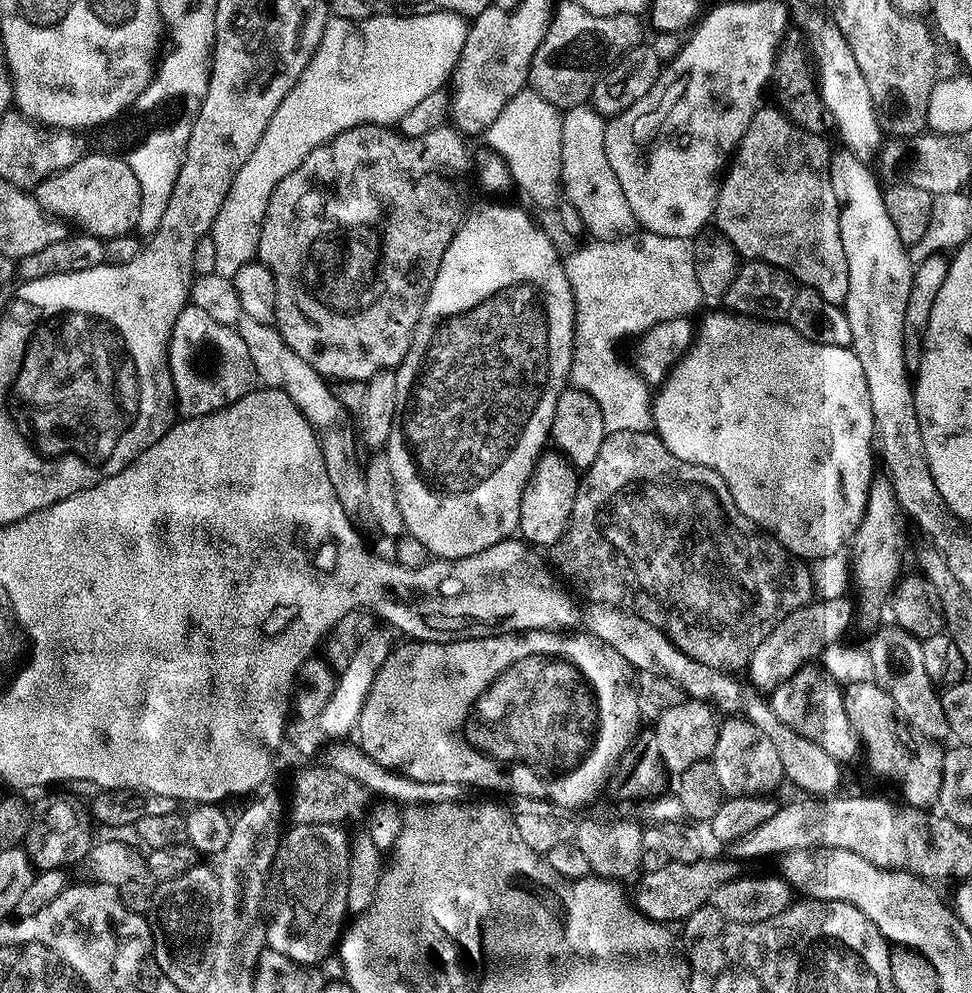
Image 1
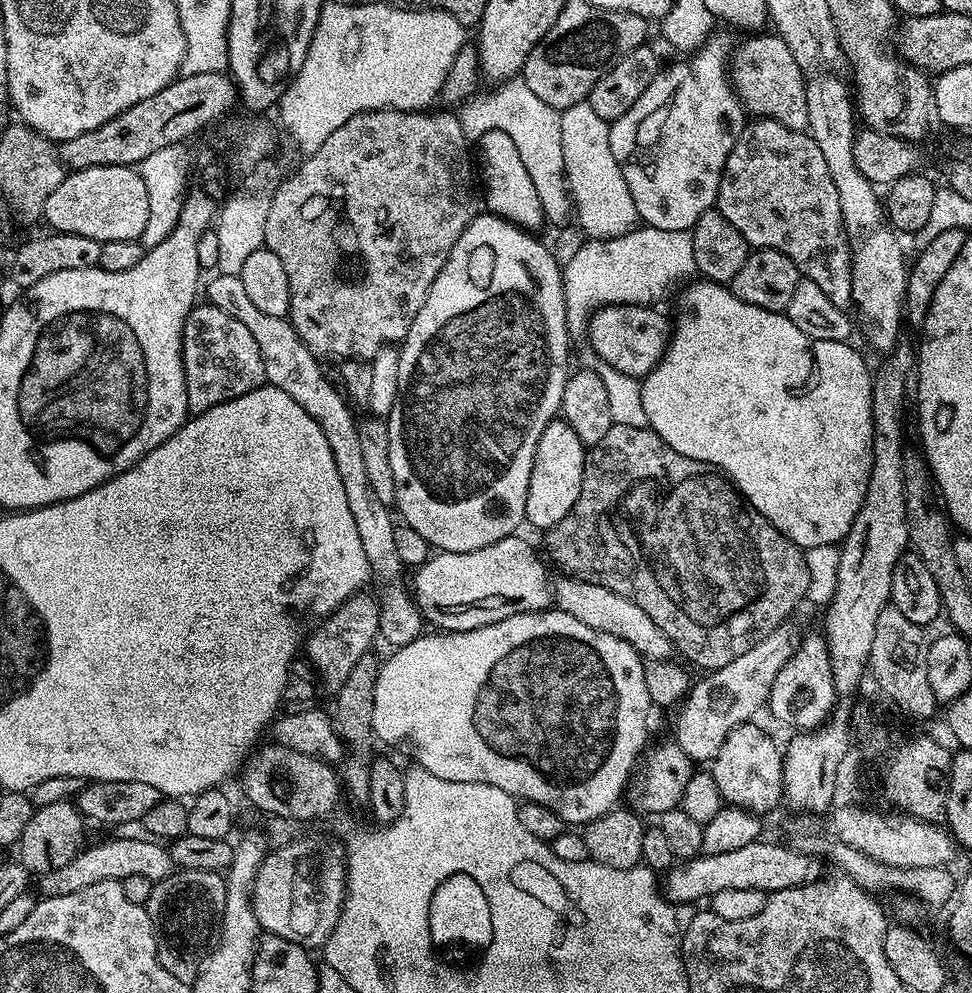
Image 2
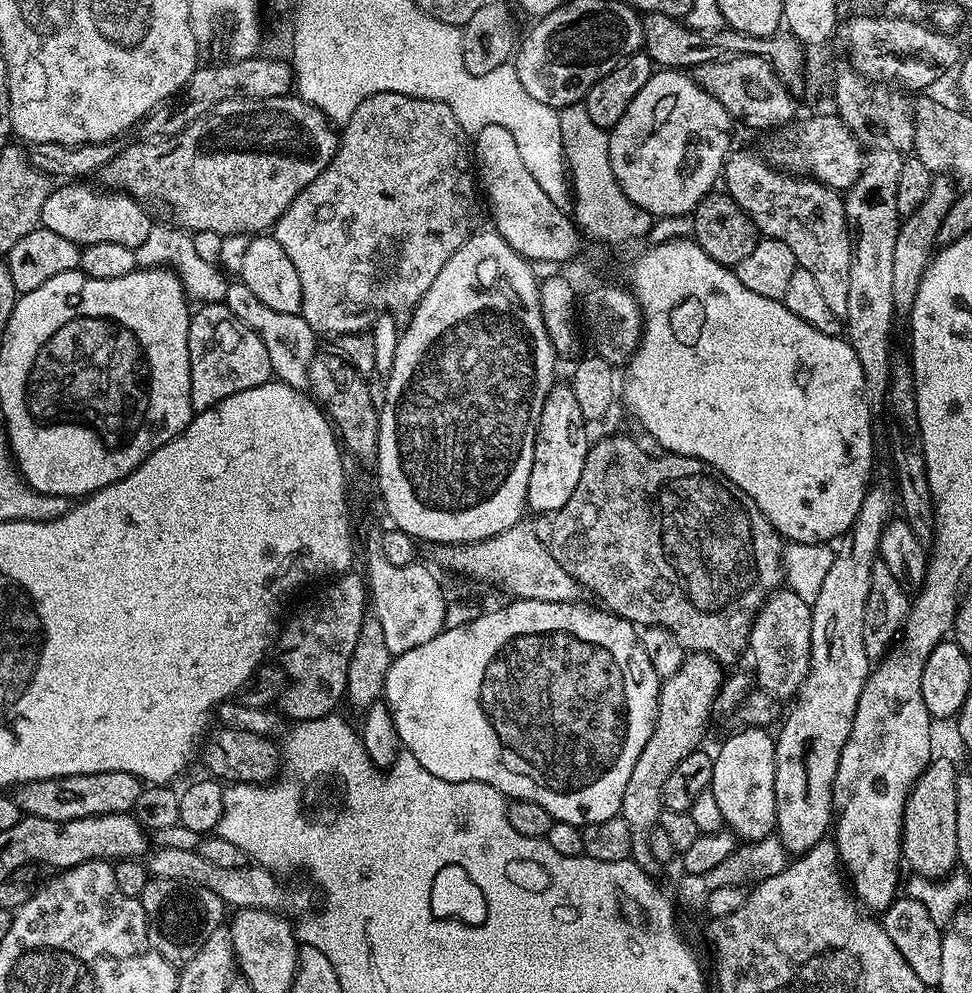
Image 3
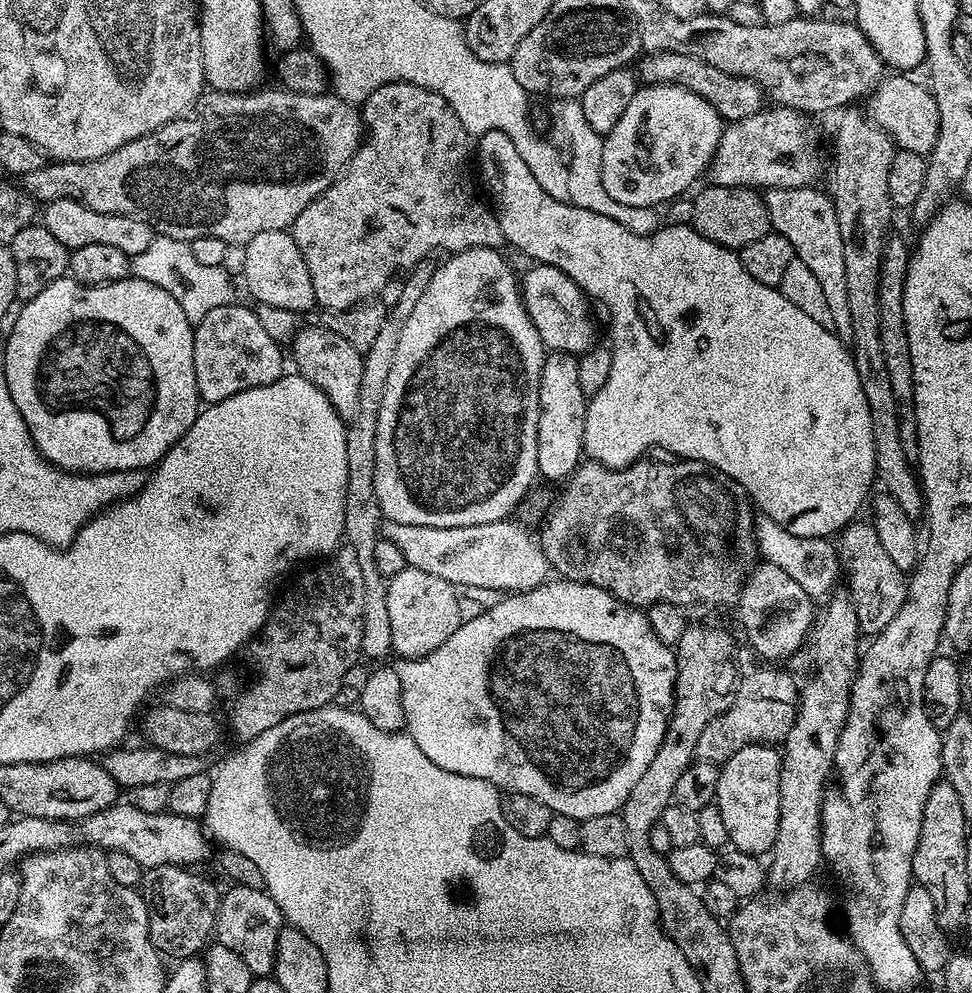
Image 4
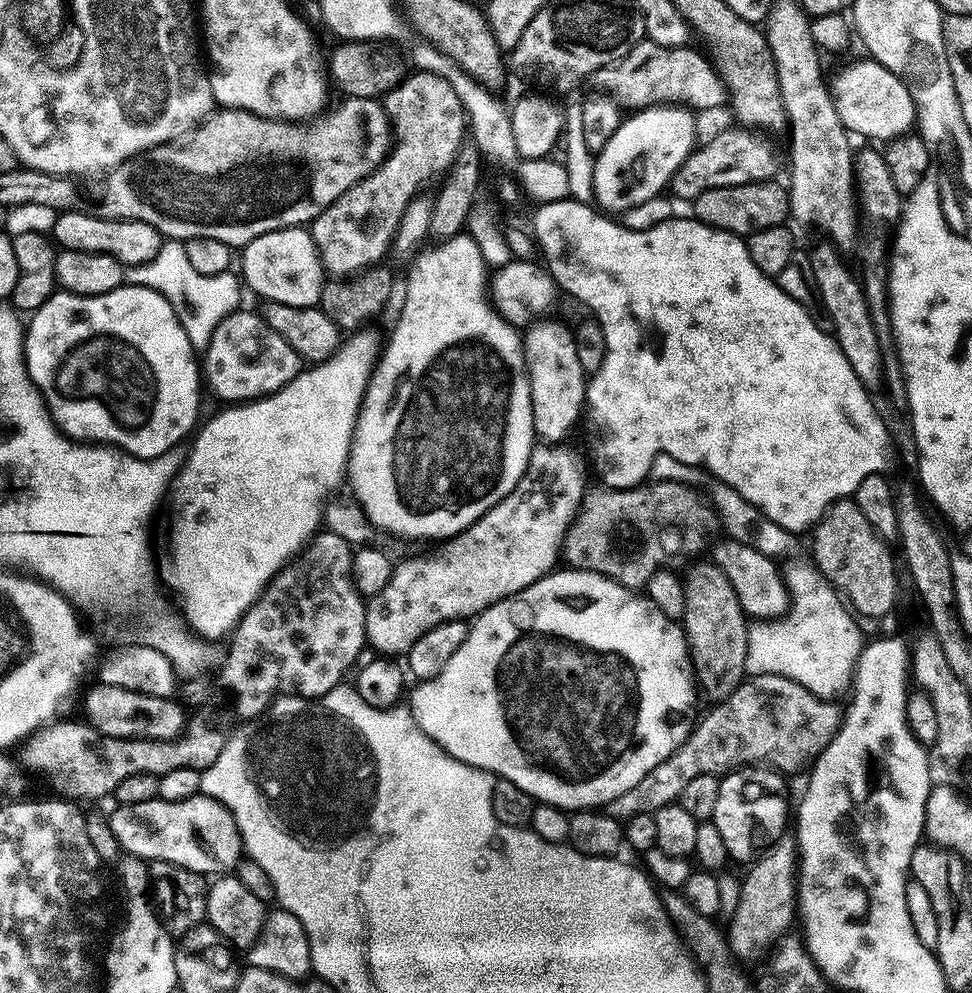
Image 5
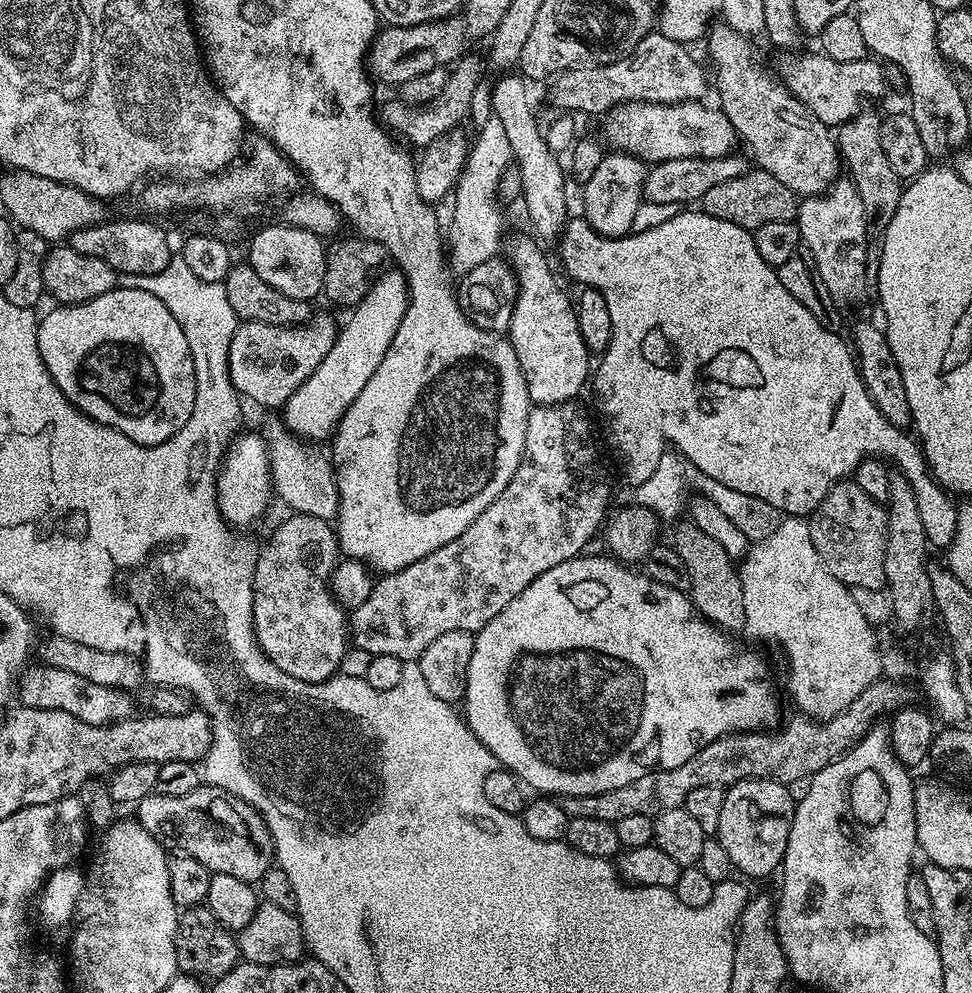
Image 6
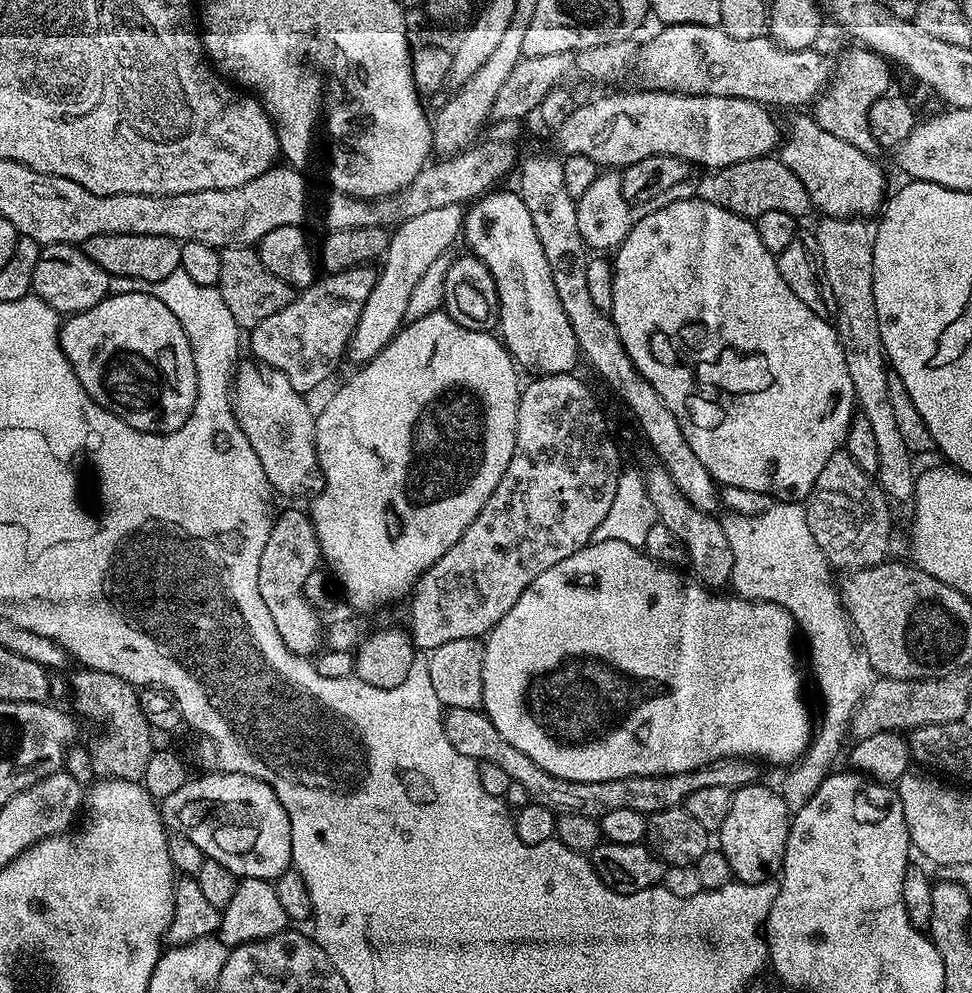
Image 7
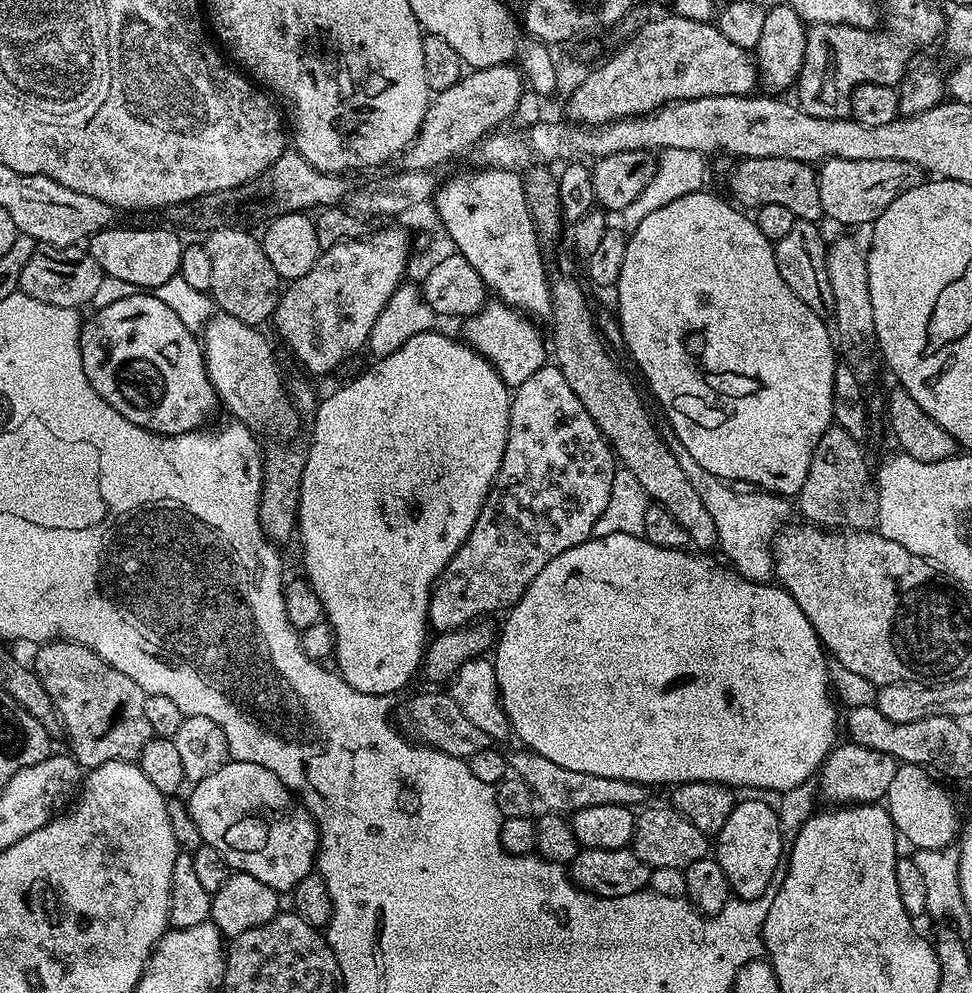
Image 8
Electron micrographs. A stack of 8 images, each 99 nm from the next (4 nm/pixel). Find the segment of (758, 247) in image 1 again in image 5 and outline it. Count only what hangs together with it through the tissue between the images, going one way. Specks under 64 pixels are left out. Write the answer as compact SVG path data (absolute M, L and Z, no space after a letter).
M823 243L810 248L810 255L816 285L820 288L824 309L832 323L831 331L842 354L846 354L850 366L854 366L854 374L858 374L865 388L875 389L875 384L880 384L884 375L884 355L880 353L878 334L874 334L874 322L870 322L870 310L866 306L864 290L853 270L851 272L844 265L844 260L840 257L843 255L831 243Z

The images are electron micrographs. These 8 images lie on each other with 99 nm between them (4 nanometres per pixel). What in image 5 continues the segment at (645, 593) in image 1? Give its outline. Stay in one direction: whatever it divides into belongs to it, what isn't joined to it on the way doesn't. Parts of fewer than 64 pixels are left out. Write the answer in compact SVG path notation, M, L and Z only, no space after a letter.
M653 479L636 488L589 487L584 494L580 513L564 539L562 560L570 568L589 568L629 586L647 585L650 574L667 568L679 556L696 556L716 532L718 513L699 487L672 480Z

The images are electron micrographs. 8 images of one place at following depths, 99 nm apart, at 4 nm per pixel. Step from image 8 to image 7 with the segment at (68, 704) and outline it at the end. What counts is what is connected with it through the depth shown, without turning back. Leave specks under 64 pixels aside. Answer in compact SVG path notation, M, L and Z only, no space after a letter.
M83 666L72 676L72 700L76 703L77 717L85 716L104 733L91 749L95 775L110 780L143 781L146 762L150 762L154 745L154 729L146 722L137 689L114 674L99 672Z

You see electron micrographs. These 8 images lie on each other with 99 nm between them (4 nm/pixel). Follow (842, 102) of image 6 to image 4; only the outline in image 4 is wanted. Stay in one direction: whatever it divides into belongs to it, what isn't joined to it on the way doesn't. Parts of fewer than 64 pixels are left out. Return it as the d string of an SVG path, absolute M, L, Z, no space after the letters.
M908 74L885 75L867 97L866 115L892 137L897 149L927 157L940 133L938 106L932 97L931 87L924 85L923 88L910 77Z

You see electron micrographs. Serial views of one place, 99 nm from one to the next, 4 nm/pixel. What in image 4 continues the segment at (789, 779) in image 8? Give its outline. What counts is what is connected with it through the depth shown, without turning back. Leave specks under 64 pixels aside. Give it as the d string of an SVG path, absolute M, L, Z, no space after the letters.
M552 578L528 592L505 595L493 608L485 610L473 620L465 619L458 630L444 645L429 656L417 660L404 660L398 671L402 678L402 706L404 707L404 728L407 735L418 742L418 750L442 770L462 774L470 778L482 778L495 784L505 793L521 792L538 798L555 815L569 816L575 820L598 818L598 814L619 813L624 807L634 782L642 778L646 766L658 754L662 738L666 734L672 703L676 701L676 653L663 644L654 634L647 615L641 609L624 604L606 590L593 584L583 584L563 578Z

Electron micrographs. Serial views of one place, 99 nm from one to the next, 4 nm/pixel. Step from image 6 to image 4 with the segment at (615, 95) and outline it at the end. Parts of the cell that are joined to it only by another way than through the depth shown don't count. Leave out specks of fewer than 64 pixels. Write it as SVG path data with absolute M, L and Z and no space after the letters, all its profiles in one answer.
M649 52L641 55L638 60L638 76L644 84L677 84L686 90L690 90L694 94L698 94L702 98L706 98L706 102L710 102L710 106L714 106L714 110L720 112L721 117L728 118L735 114L737 117L749 116L754 114L765 103L765 93L759 84L753 80L747 80L741 76L734 74L726 74L726 70L718 70L718 66L710 66L705 60L698 58L690 58L690 54L674 54L673 52Z

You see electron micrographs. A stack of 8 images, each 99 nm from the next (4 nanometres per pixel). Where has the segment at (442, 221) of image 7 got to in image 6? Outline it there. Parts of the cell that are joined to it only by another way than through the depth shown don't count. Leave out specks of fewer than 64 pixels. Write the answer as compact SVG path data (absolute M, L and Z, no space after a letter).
M390 270L370 286L366 298L358 302L355 308L347 313L348 321L339 325L334 346L330 346L330 354L322 358L318 370L294 390L288 403L282 409L282 420L287 429L305 441L324 440L336 431L336 424L342 414L362 394L362 386L370 382L370 374L378 370L386 350L390 350L390 342L394 342L394 334L398 334L398 326L402 326L402 318L408 309L408 279L403 271Z

